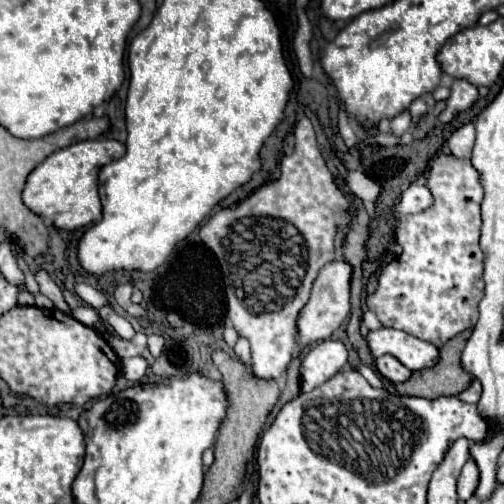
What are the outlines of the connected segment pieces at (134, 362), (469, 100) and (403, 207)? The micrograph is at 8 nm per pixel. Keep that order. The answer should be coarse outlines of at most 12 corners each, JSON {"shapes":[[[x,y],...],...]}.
{"shapes":[[[142,356],[122,360],[122,376],[132,382],[146,374]],[[454,80],[440,122],[450,122],[478,98],[476,86]],[[424,184],[402,192],[394,214],[416,214],[434,202]]]}

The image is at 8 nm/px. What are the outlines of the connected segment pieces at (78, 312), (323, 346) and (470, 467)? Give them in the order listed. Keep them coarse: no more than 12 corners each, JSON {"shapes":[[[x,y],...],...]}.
{"shapes":[[[90,306],[72,310],[78,322],[94,326],[100,322],[98,312]],[[338,340],[308,350],[300,366],[300,388],[330,380],[346,366],[348,350]],[[470,458],[458,478],[458,498],[466,502],[478,488],[480,470]]]}

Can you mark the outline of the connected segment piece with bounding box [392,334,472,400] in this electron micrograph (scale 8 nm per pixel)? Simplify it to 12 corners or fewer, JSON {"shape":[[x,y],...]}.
{"shape":[[464,334],[446,342],[434,366],[416,370],[392,394],[434,400],[472,384],[460,364]]}

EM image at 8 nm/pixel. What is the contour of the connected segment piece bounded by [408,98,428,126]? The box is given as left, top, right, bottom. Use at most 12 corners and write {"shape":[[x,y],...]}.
{"shape":[[422,98],[414,100],[408,108],[412,124],[426,116],[428,108]]}

